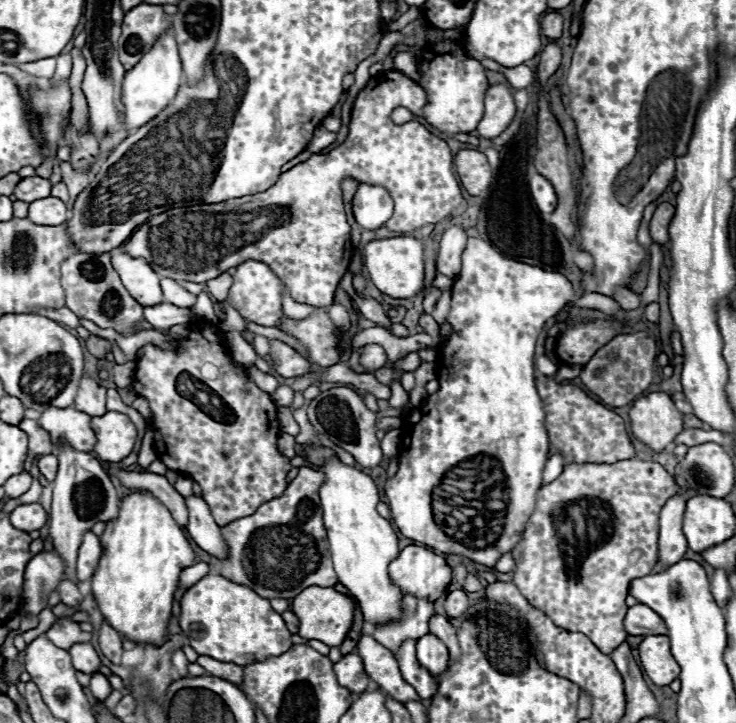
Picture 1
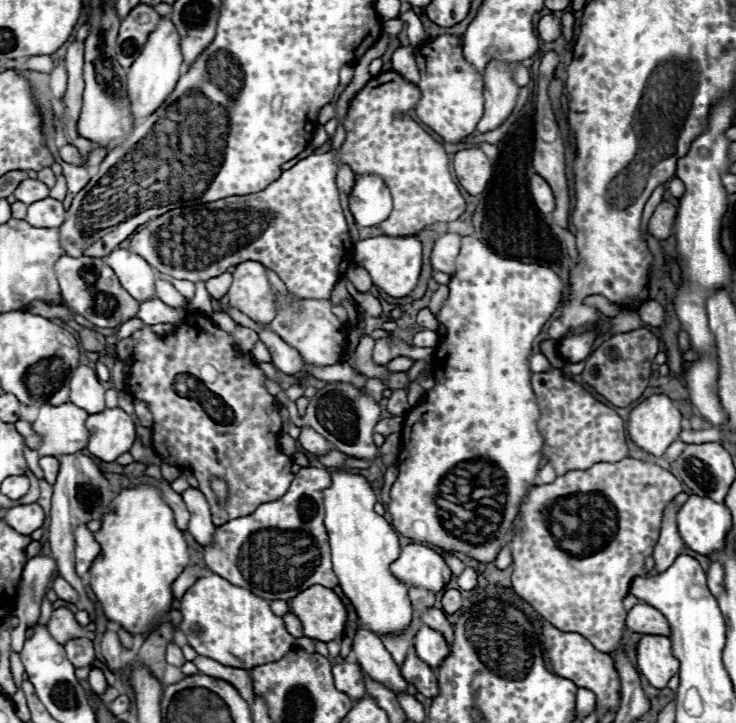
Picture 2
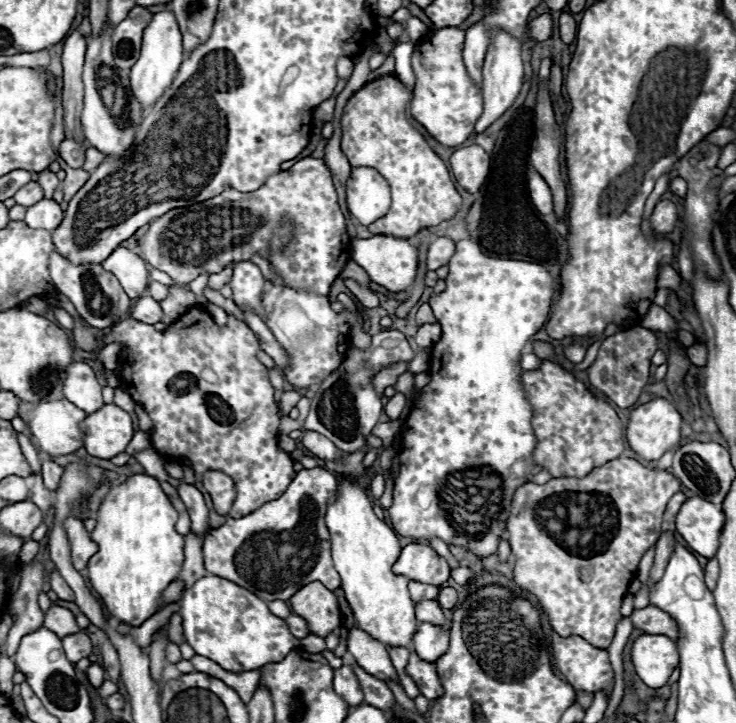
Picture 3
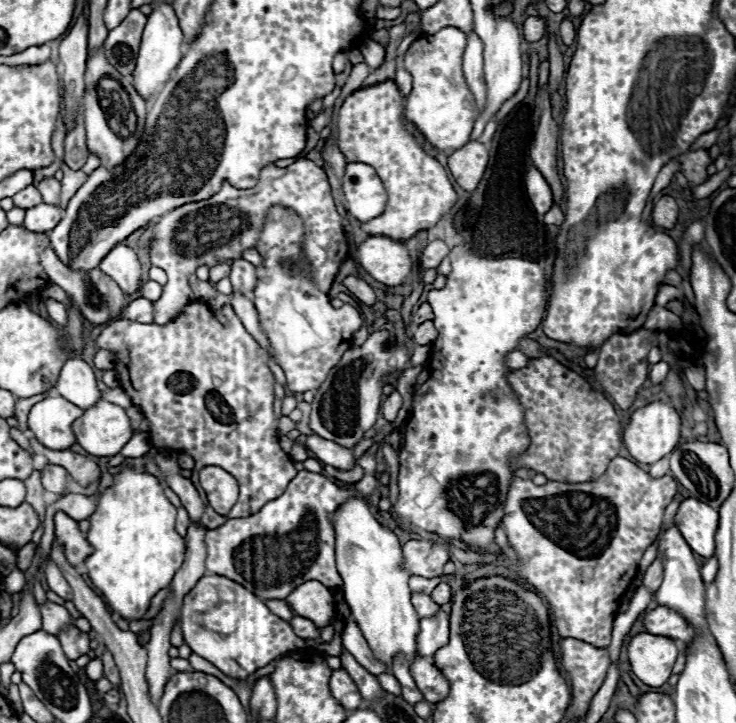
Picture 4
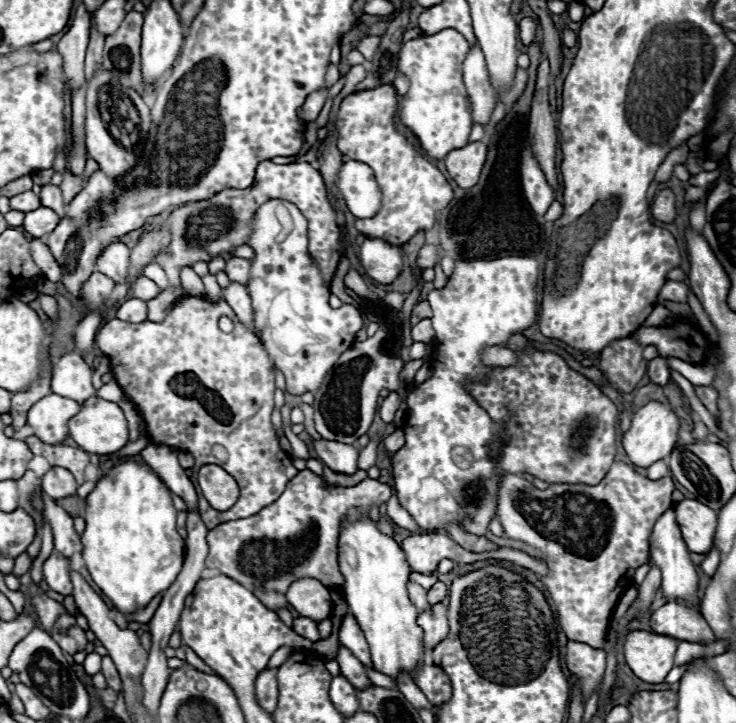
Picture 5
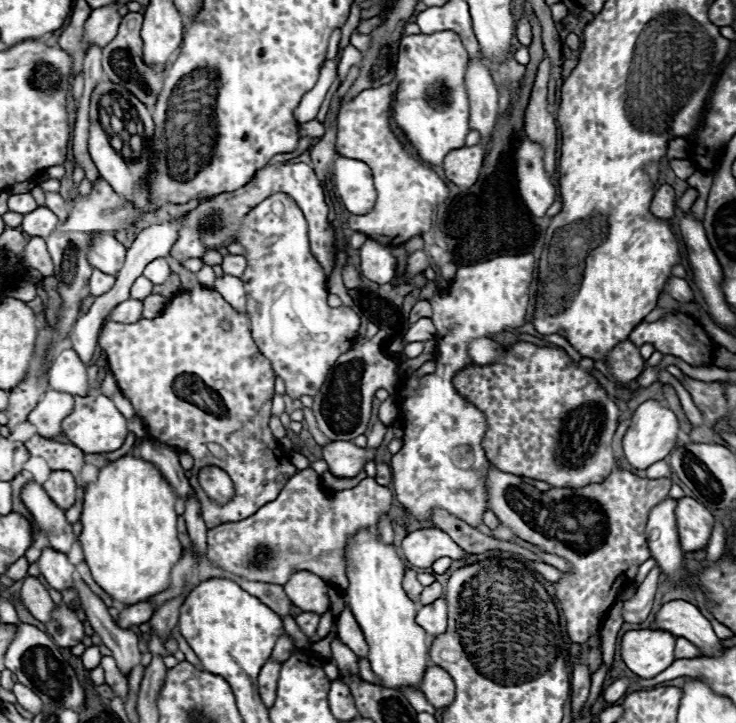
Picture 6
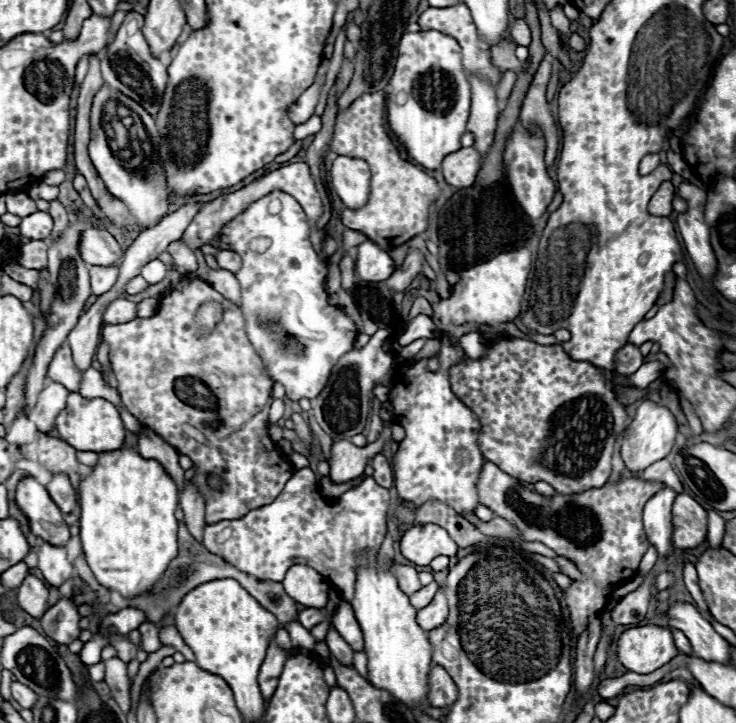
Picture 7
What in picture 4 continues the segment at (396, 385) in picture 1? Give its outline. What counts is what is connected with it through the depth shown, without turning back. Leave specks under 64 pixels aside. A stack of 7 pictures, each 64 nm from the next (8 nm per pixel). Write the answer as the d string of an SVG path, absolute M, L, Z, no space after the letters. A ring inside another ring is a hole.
M388 396L388 398L384 400L384 404L382 404L382 414L384 414L384 418L386 418L388 422L394 422L400 406L402 406L402 398L400 398L400 396Z

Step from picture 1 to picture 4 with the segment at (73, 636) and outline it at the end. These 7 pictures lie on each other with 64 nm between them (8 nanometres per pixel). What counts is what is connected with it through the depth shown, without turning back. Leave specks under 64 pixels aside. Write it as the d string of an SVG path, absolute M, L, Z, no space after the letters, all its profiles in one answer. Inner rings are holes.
M46 602L44 606L40 606L40 612L42 612L42 630L50 634L60 634L64 628L72 626L72 616L64 606Z

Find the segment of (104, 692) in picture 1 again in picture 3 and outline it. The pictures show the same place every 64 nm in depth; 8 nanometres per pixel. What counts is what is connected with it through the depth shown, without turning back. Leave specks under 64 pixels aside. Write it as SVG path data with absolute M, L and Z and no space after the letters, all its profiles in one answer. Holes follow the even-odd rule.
M92 664L86 674L88 674L88 680L90 680L90 684L94 688L100 688L102 686L102 682L104 682L104 670L98 664Z

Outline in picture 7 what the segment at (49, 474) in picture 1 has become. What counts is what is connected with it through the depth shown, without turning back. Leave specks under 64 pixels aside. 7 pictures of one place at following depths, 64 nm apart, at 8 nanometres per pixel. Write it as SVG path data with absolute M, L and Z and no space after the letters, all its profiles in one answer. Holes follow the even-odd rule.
M56 474L48 484L46 484L46 490L50 494L50 498L58 504L58 508L68 514L74 510L76 506L76 492L70 484L70 478L66 474Z

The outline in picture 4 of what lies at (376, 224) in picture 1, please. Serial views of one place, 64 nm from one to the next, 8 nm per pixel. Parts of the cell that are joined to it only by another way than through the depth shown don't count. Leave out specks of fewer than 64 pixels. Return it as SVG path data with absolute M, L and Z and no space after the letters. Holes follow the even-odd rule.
M350 162L346 166L342 190L346 196L348 212L360 222L368 222L380 216L386 208L386 188L374 168L368 164Z

